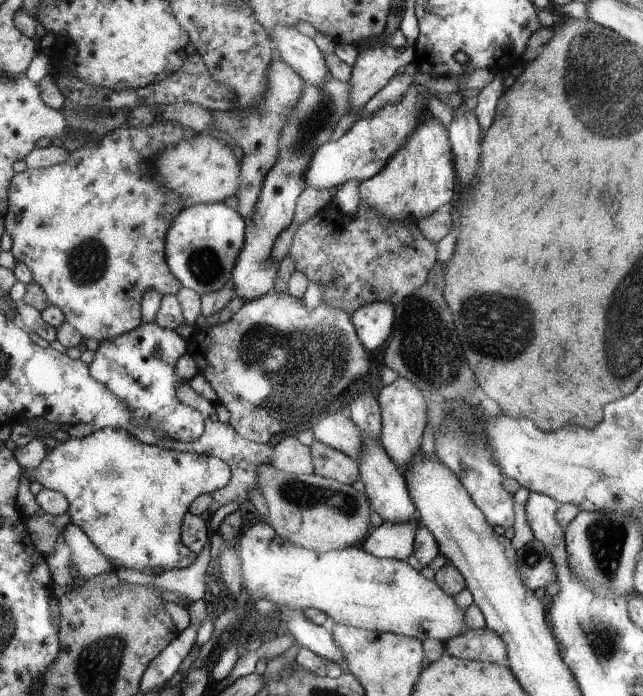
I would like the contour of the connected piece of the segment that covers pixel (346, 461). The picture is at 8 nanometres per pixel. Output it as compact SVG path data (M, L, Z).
M319 441L309 447L313 461L313 472L320 477L353 485L359 478L359 467L349 455L332 449Z

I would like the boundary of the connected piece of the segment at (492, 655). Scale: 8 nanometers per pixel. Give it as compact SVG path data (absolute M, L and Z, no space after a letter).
M464 630L458 637L444 644L444 652L458 659L498 663L507 660L508 645L492 630Z

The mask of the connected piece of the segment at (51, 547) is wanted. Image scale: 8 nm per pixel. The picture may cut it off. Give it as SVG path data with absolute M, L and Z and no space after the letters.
M39 511L26 516L29 536L36 545L37 552L42 555L51 555L55 551L58 538L69 524L71 521L66 513L54 517Z

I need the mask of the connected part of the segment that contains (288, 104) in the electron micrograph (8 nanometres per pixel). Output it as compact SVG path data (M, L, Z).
M277 56L274 57L273 63L269 67L268 78L269 88L263 106L259 110L210 111L214 130L229 134L243 151L241 186L236 195L236 200L238 200L236 208L246 222L256 213L264 178L273 168L277 162L277 156L280 154L282 128L288 122L293 108L300 102L306 84L290 66L279 60Z

